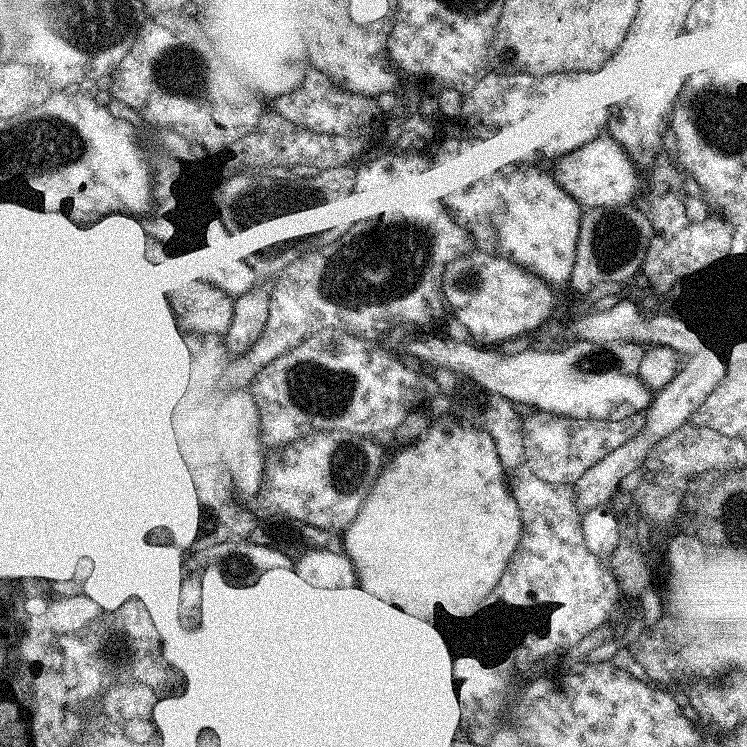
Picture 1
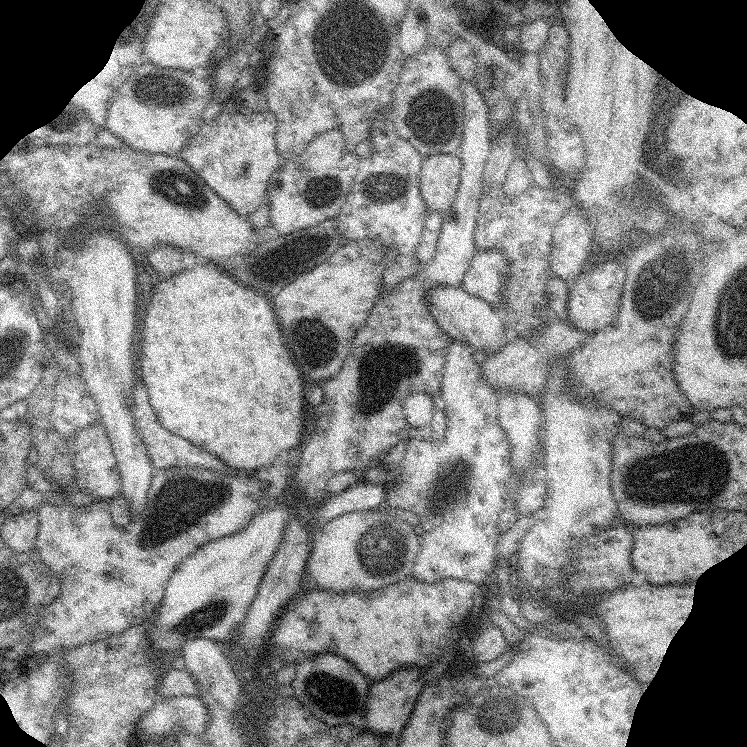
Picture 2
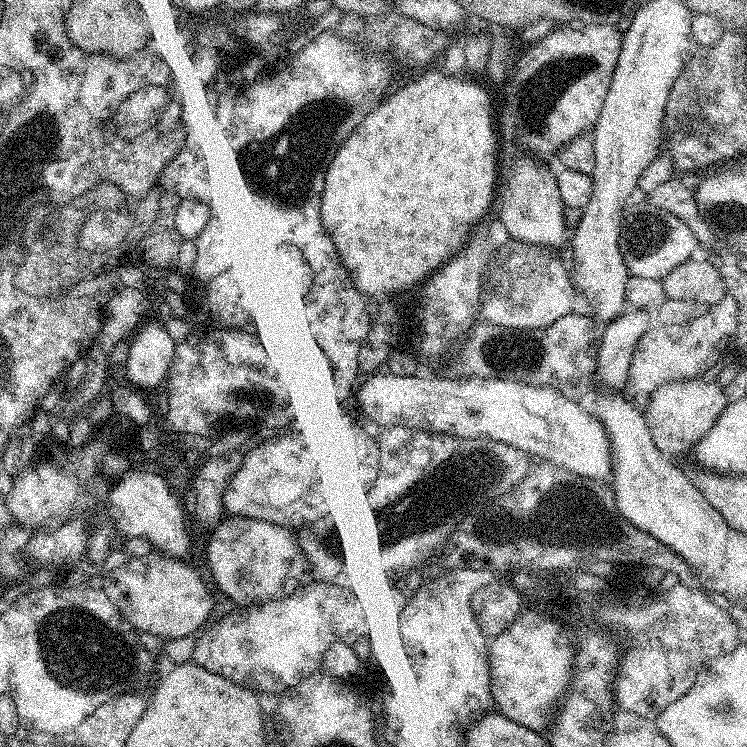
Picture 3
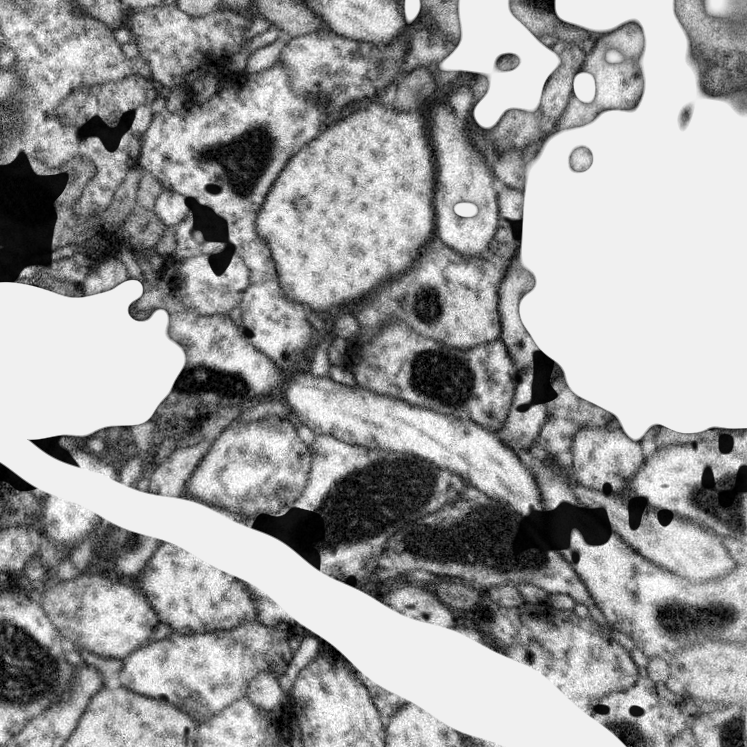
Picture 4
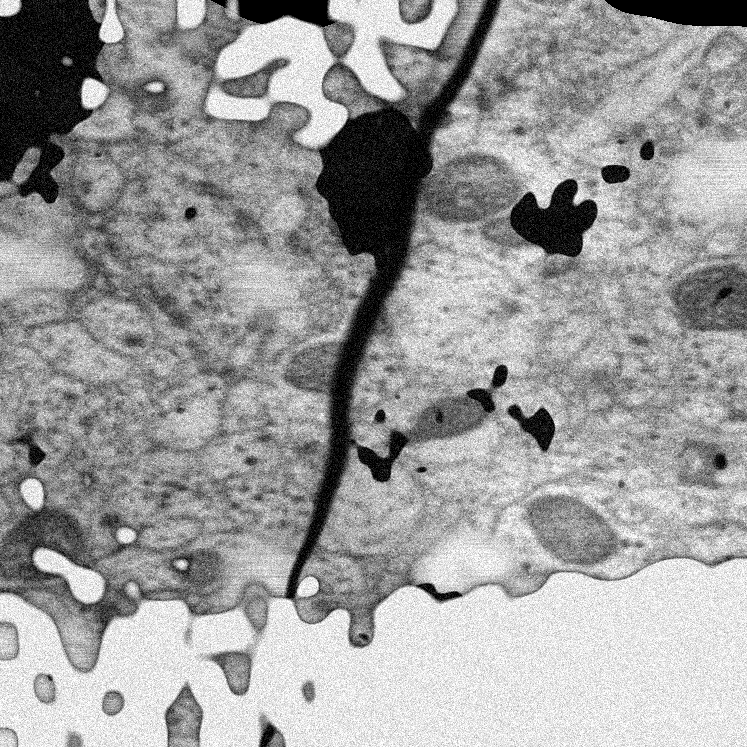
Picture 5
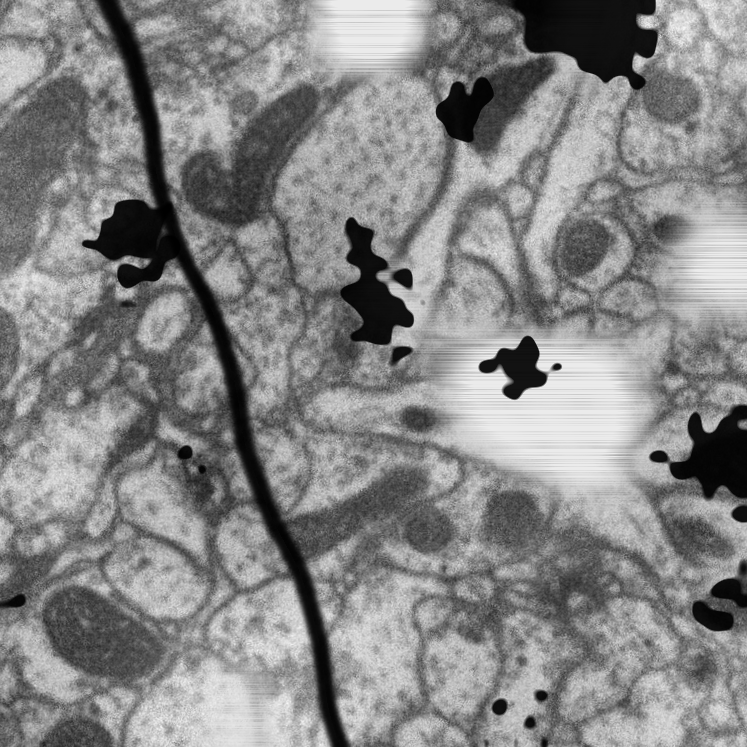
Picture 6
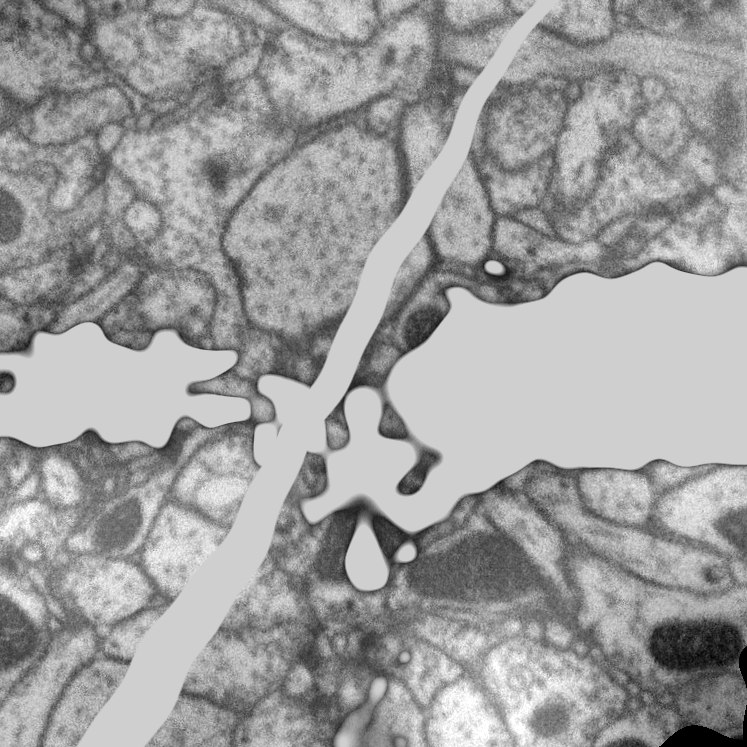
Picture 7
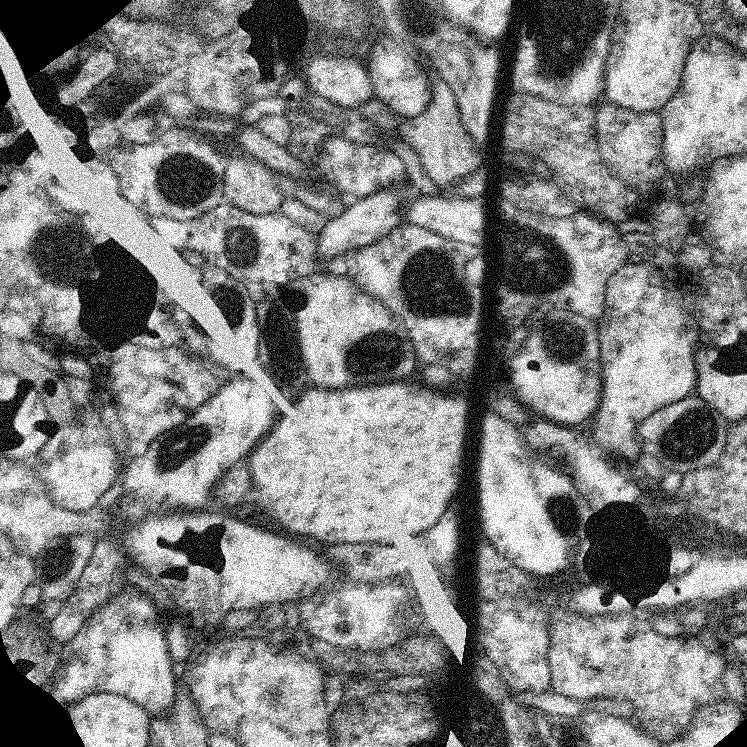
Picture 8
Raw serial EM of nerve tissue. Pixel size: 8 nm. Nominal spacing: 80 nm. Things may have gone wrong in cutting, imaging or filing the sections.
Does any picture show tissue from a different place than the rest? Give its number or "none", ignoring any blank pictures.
5

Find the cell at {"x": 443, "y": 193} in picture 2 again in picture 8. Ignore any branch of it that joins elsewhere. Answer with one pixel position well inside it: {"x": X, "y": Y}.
{"x": 250, "y": 186}

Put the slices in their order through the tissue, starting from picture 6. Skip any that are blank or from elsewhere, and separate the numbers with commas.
6, 3, 4, 7, 1, 8, 2

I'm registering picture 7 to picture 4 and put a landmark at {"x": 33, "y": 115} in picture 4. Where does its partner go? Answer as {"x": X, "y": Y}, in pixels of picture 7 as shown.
{"x": 2, "y": 129}

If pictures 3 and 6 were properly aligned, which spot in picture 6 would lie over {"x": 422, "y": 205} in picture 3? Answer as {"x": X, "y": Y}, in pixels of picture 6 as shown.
{"x": 369, "y": 211}

